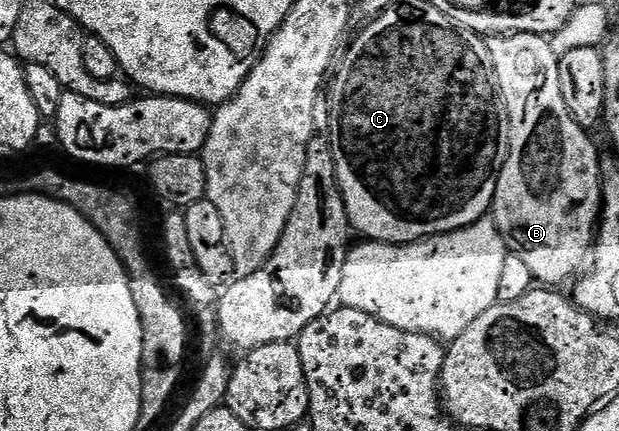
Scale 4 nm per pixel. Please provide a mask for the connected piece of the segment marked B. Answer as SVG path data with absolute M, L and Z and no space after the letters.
M531 33L491 35L487 42L493 62L493 78L497 81L509 129L509 156L497 178L491 218L506 248L526 263L538 284L568 284L582 270L580 267L584 263L586 266L601 218L603 166L597 156L597 147L589 140L590 132L573 120L567 101L563 101L563 89L559 89L559 56L553 52L552 42L546 36Z

